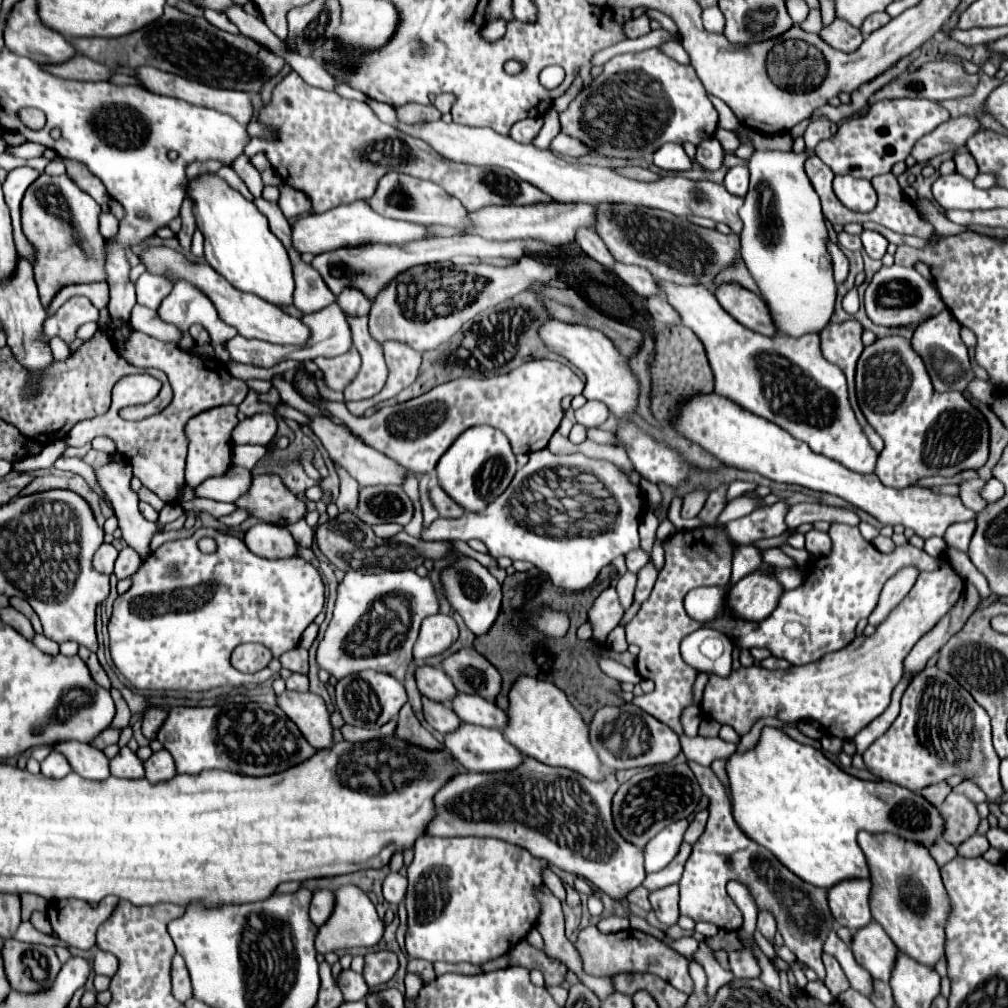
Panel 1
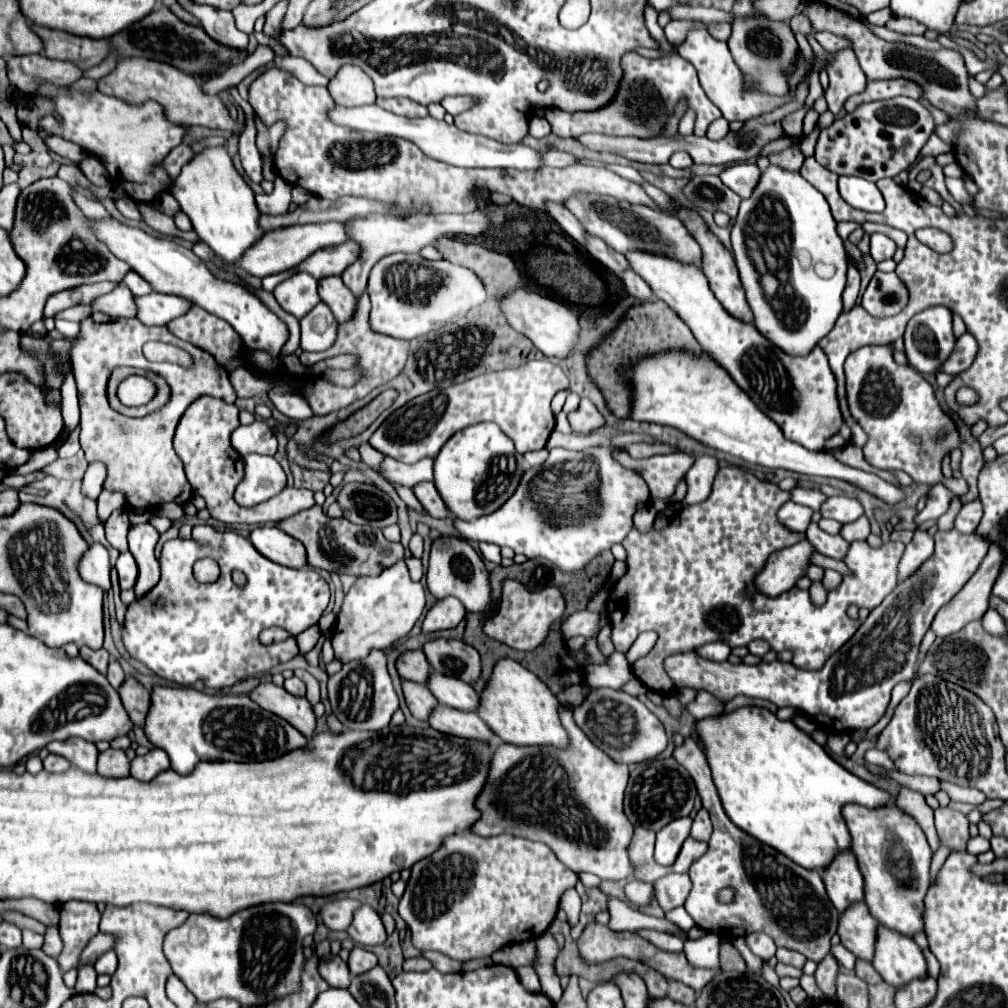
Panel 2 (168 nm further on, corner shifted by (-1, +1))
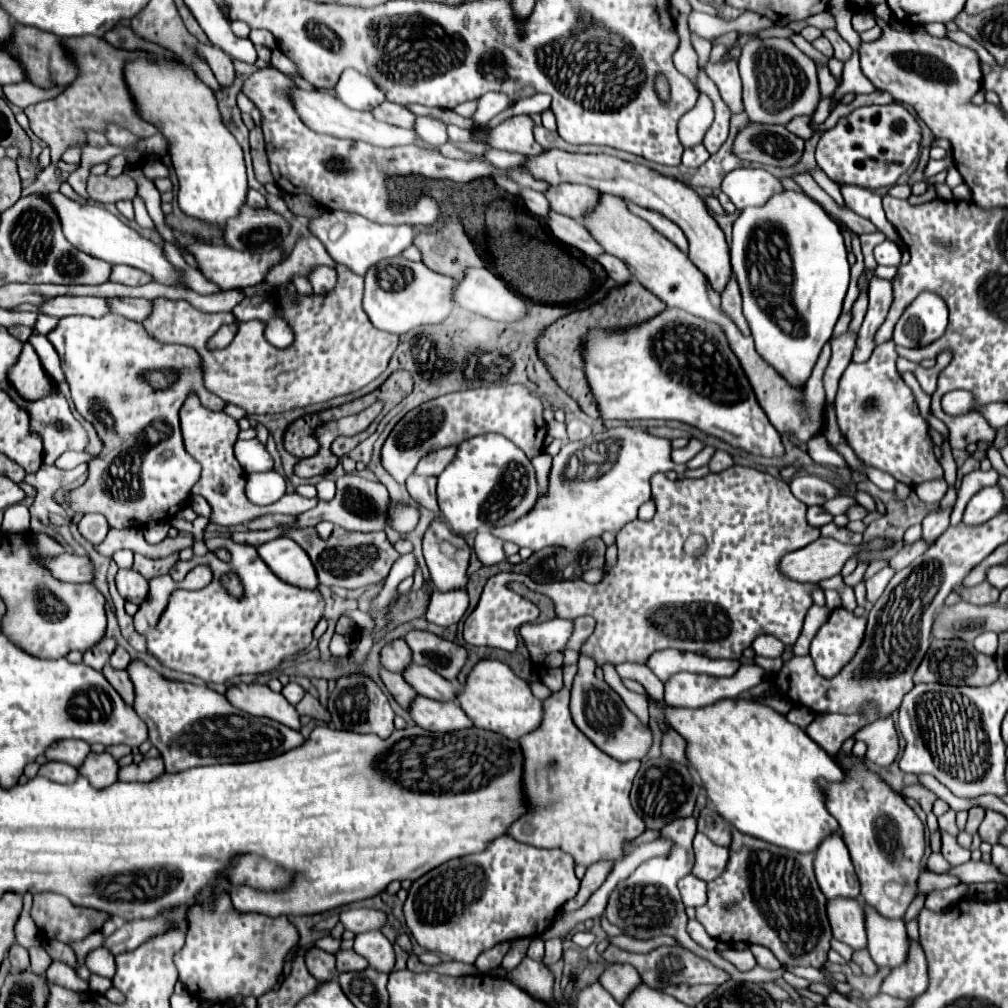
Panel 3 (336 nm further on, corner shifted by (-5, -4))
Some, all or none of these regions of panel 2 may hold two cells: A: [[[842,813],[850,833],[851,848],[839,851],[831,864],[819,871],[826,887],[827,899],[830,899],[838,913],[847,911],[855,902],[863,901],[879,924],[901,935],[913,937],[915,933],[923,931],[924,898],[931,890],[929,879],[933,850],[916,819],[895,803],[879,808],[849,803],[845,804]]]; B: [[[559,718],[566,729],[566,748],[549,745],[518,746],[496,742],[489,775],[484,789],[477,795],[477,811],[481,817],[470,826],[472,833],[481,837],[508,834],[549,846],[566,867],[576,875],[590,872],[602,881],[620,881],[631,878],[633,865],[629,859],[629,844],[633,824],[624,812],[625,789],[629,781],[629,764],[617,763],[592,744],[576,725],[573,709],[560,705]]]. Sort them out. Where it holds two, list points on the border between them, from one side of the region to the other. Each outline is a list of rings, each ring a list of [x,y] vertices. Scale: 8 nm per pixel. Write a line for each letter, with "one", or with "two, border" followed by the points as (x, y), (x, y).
A: two, border (848, 849), (853, 853), (863, 879), (863, 900)
B: one

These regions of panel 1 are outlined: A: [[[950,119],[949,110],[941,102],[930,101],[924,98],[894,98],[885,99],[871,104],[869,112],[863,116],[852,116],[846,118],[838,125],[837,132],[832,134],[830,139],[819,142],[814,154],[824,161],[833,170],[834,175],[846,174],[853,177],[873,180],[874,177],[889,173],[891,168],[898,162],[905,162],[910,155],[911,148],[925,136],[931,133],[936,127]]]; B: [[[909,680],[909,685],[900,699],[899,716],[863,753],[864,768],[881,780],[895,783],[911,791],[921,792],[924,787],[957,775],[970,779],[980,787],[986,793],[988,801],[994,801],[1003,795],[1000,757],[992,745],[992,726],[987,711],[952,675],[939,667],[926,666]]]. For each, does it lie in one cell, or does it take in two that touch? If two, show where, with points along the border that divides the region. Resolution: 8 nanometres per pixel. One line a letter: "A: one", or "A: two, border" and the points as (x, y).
A: one
B: one

